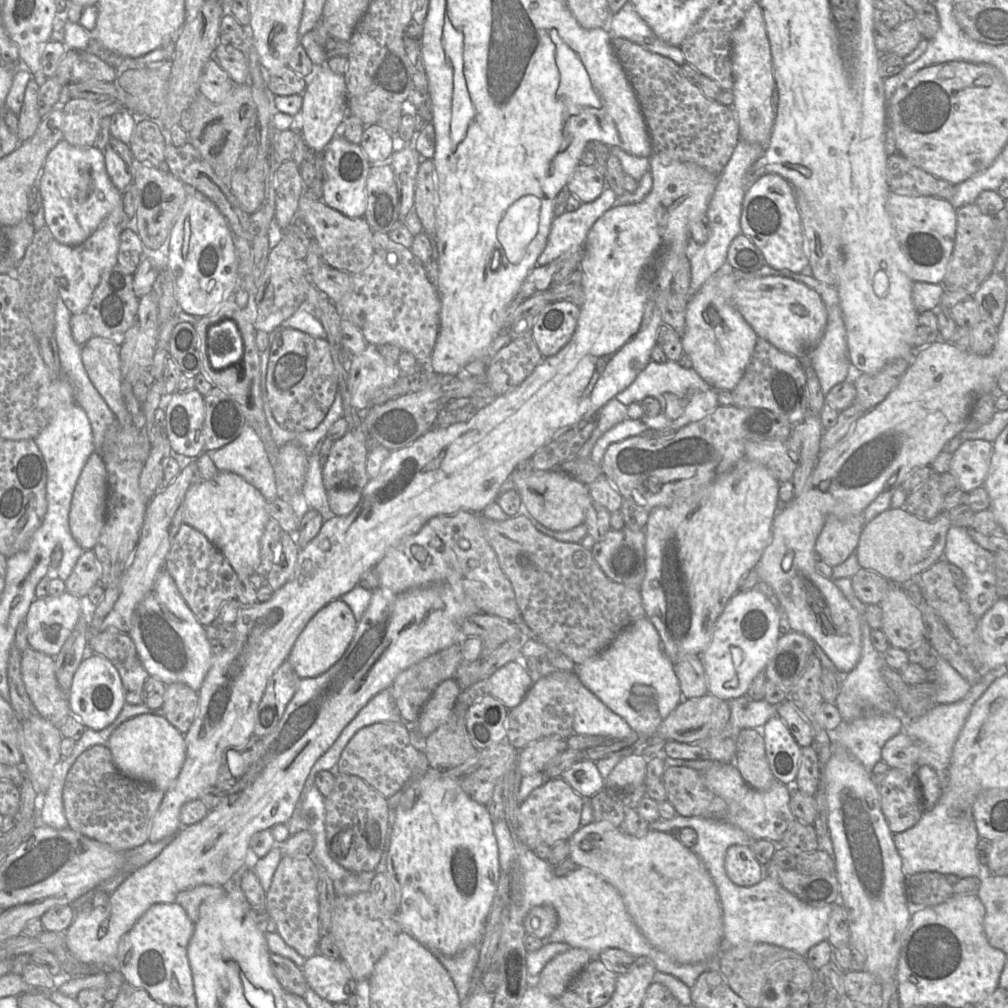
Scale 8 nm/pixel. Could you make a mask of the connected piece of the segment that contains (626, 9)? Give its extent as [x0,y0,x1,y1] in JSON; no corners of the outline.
[607,1,686,66]

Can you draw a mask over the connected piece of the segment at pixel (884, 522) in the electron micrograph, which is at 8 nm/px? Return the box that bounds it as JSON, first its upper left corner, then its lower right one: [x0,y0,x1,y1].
[856,508,951,585]

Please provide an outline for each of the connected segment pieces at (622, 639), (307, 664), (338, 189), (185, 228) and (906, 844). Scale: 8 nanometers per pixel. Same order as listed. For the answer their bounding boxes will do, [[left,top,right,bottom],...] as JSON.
[[574,617,683,741],[287,599,356,678],[323,133,372,218],[167,192,237,316],[893,800,985,878]]

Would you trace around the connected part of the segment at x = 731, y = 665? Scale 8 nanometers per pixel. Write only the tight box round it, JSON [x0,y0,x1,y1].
[700,589,780,701]

